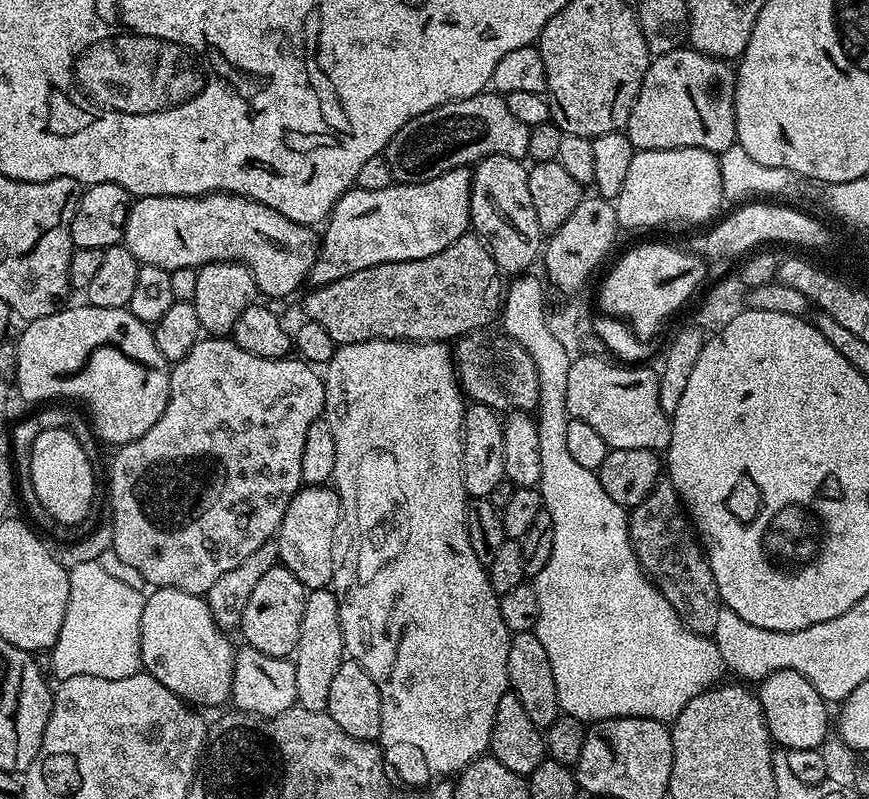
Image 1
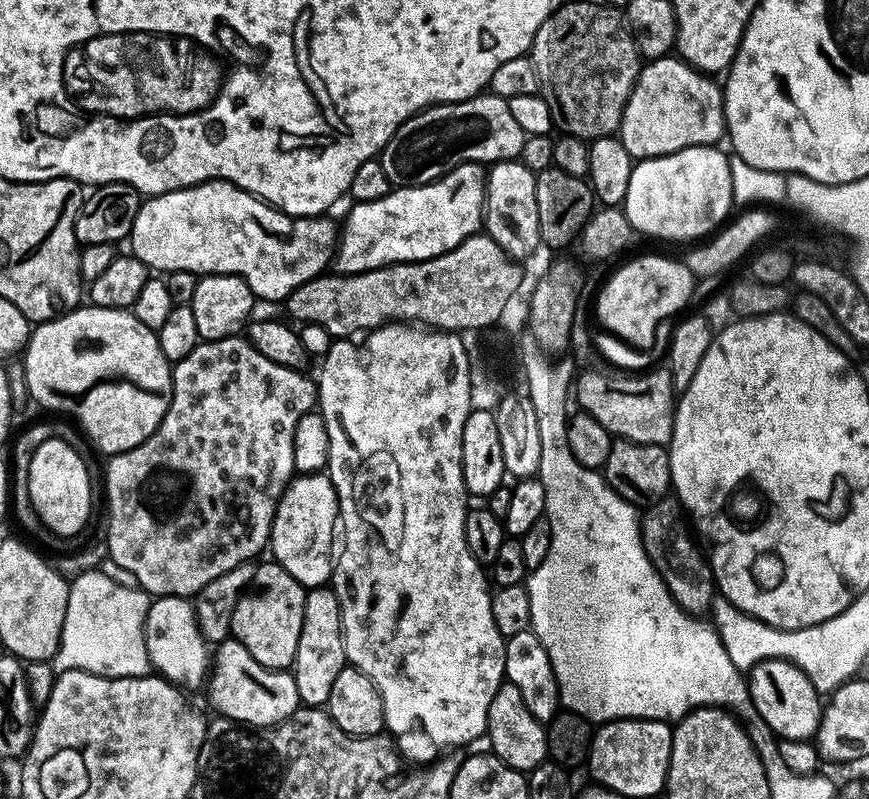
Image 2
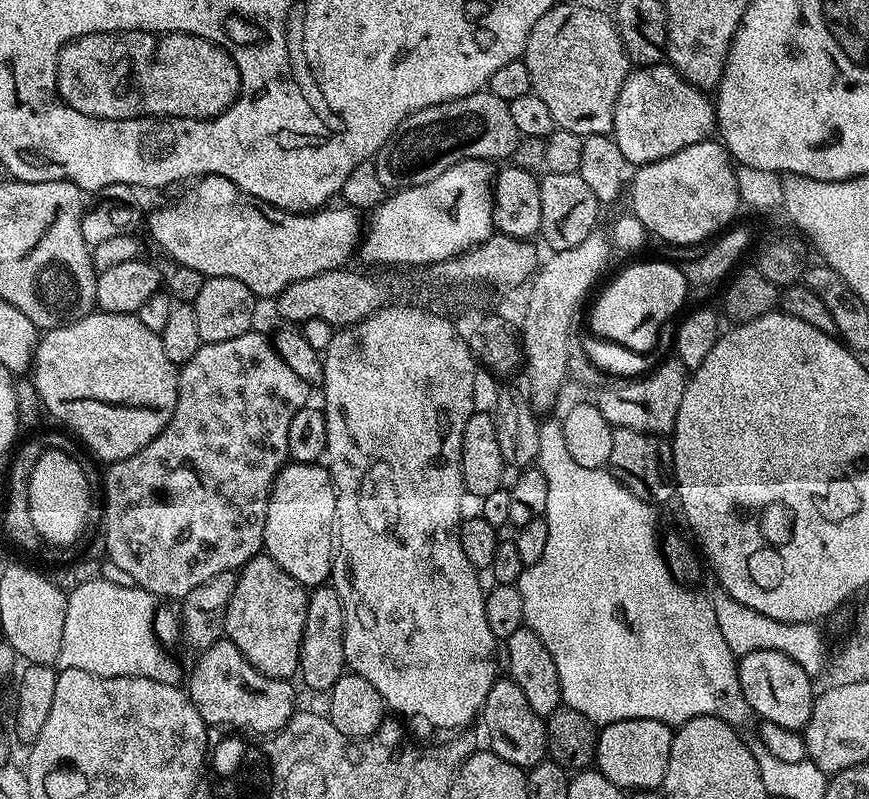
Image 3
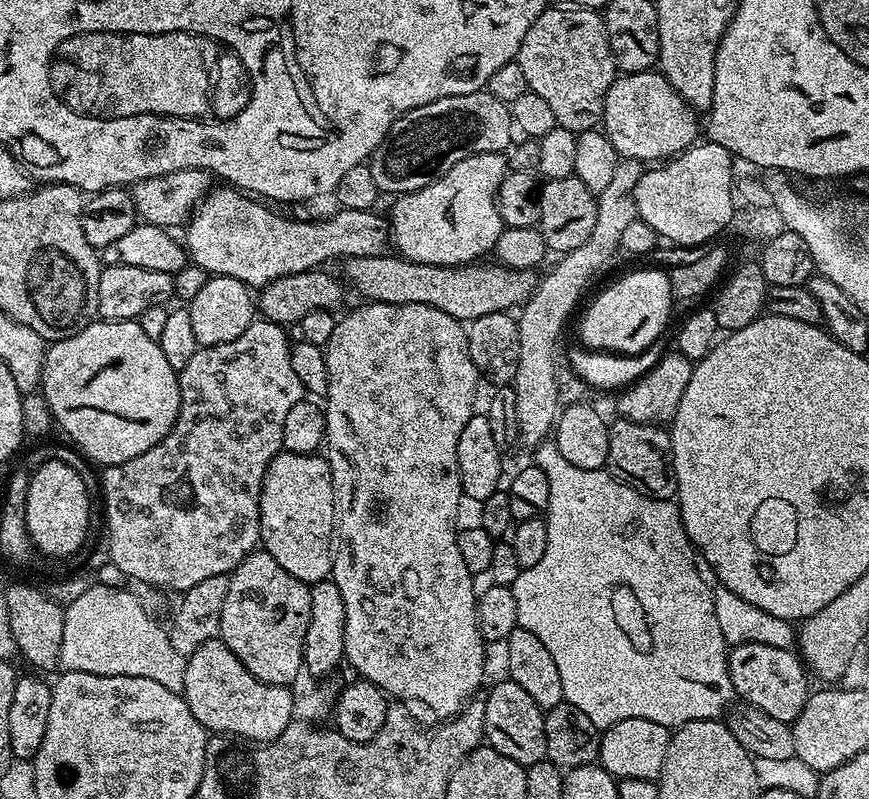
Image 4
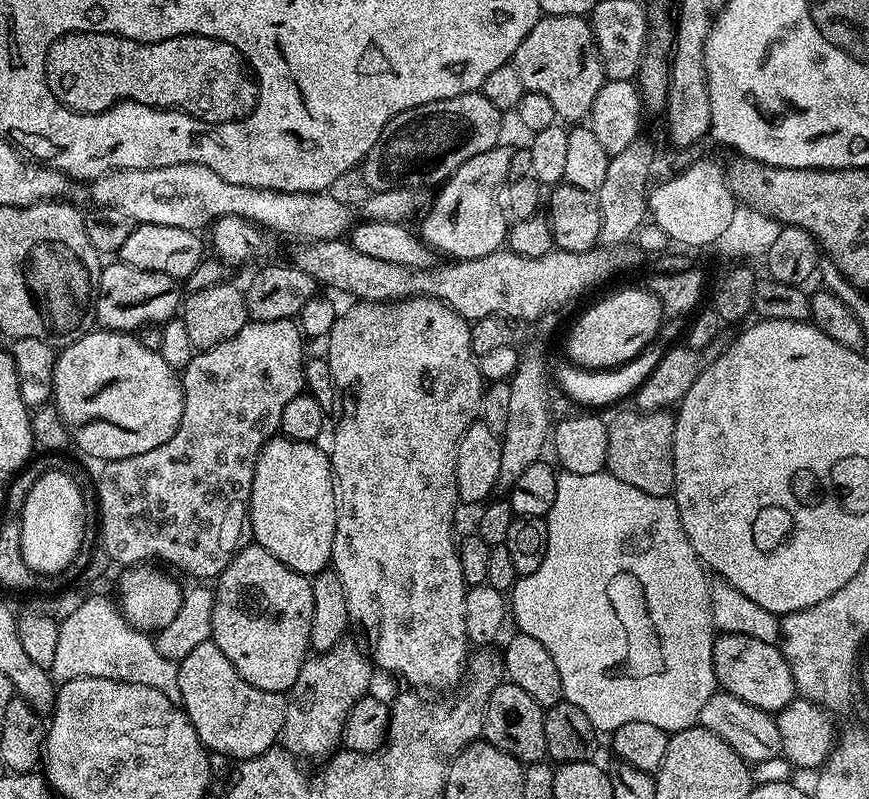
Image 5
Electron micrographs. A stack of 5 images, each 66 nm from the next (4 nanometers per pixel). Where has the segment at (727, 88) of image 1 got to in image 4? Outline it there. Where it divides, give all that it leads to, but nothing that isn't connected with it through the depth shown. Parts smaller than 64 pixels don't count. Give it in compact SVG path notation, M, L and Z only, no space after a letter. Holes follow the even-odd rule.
M659 70L626 72L617 75L616 81L606 90L602 131L610 138L617 157L641 162L660 162L679 156L686 148L697 143L702 124L696 121L697 113L689 108L670 86Z

